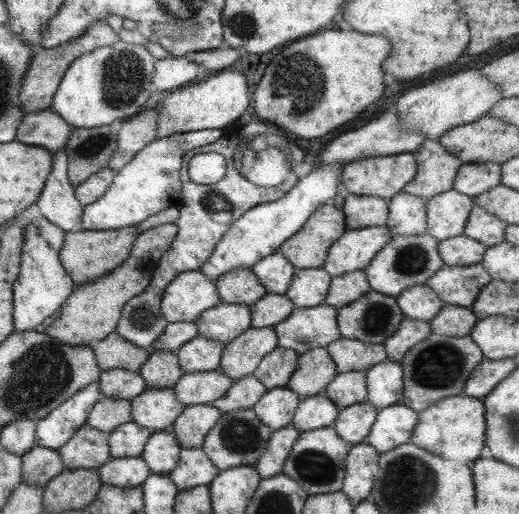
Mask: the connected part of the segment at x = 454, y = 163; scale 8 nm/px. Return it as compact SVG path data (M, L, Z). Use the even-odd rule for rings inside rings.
M423 139L411 153L416 162L416 173L403 188L403 193L423 198L426 202L437 194L453 189L457 169L462 163L451 156L441 143Z

